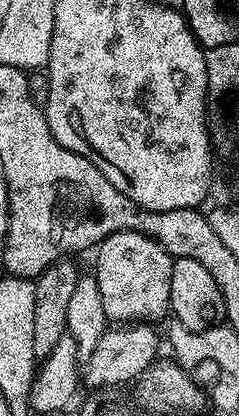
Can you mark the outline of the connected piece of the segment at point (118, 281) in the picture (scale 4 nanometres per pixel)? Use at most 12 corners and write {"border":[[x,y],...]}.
{"border":[[114,232],[95,247],[109,320],[170,314],[172,255]]}

